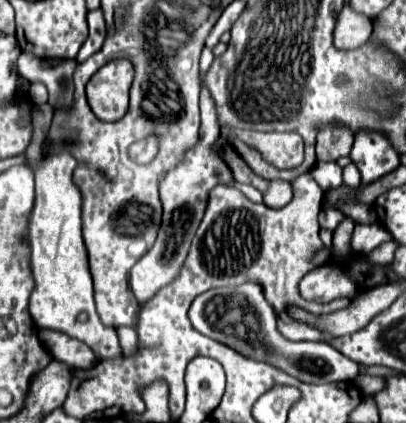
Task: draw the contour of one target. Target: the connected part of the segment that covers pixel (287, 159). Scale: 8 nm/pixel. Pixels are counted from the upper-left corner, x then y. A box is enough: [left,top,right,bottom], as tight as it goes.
[224,129,304,169]

